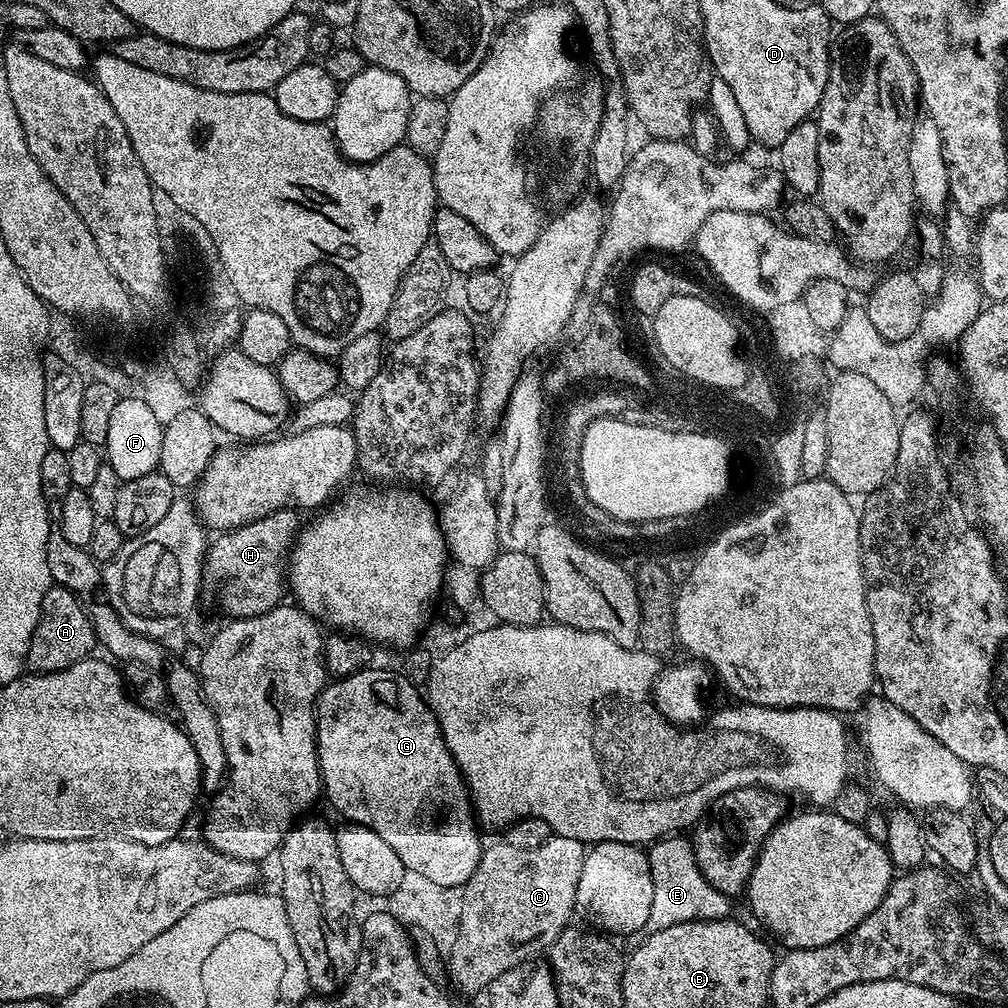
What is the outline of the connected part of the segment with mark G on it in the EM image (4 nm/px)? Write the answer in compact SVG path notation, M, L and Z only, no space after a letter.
M369 666L360 671L333 679L325 687L323 693L316 699L316 756L320 759L320 779L322 781L322 792L328 800L341 812L345 821L361 824L367 828L373 828L393 849L398 858L402 858L405 869L422 874L430 878L438 886L459 889L472 874L480 860L482 843L480 836L476 833L478 821L472 803L472 797L468 790L468 784L460 773L460 768L454 762L446 742L442 738L442 730L436 721L436 715L428 706L428 701L422 695L421 689L408 681L399 671L387 672L384 668Z

